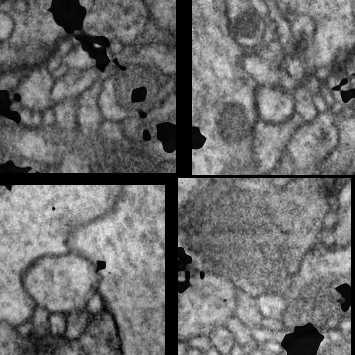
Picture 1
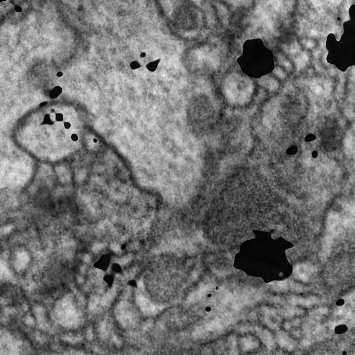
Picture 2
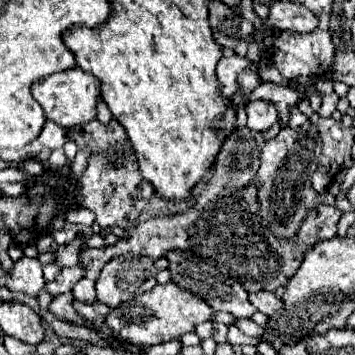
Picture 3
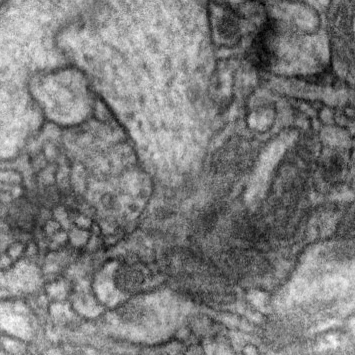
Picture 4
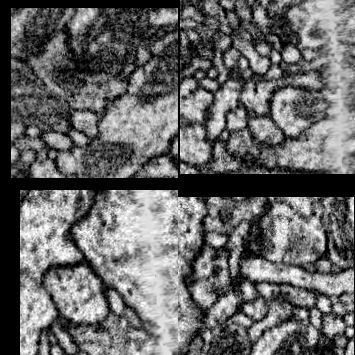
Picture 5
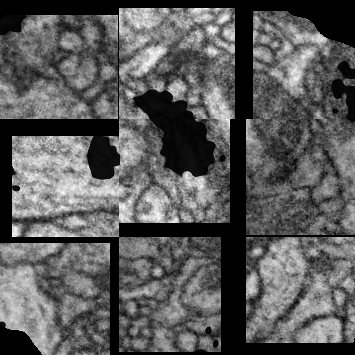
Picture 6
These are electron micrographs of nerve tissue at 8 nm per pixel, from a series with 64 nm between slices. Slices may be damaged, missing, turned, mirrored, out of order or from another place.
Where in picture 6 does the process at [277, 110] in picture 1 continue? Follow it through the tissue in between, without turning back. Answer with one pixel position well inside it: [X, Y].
[177, 90]

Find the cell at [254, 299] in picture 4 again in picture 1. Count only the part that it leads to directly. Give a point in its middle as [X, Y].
[274, 306]

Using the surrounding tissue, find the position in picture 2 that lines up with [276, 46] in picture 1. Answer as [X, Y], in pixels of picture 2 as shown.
[221, 30]

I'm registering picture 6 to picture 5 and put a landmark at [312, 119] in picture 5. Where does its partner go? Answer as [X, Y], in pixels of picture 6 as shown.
[254, 268]

